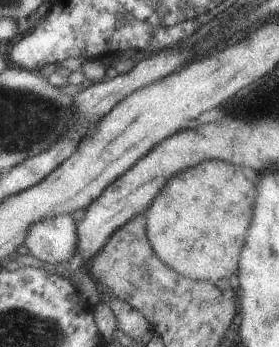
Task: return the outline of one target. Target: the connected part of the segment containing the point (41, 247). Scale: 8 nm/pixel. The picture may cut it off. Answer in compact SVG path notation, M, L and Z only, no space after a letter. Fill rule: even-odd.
M62 215L37 222L31 226L25 246L30 250L31 256L43 262L50 264L64 264L64 262L67 262L71 266L76 264L78 262L77 250L79 249L79 230L77 229L76 220L71 215Z

